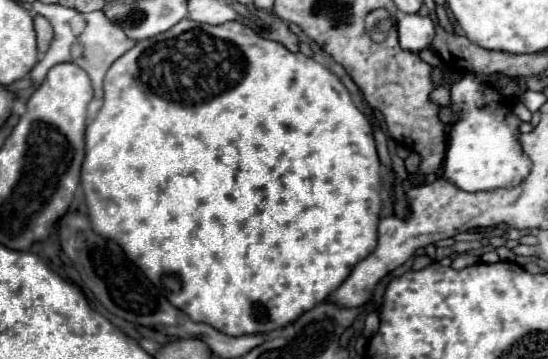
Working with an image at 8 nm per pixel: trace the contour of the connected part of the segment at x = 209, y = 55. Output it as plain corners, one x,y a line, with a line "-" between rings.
190,18
180,20
164,34
136,42
110,66
104,78
104,104
86,130
82,190
94,232
114,238
170,304
184,310
194,322
206,322
230,336
272,332
324,302
348,278
350,270
376,248
382,208
380,160
372,126
352,102
346,86
326,66
302,52
292,54
280,42
262,38
242,22
210,26

